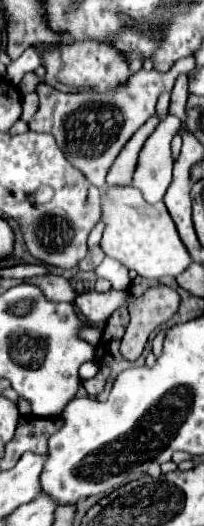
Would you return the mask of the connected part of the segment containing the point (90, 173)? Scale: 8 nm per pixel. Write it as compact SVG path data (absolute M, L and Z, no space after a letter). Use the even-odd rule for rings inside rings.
M173 67L169 73L157 71L139 71L131 75L125 85L111 89L109 93L85 91L85 93L63 93L45 83L37 85L39 107L37 113L29 121L29 129L33 131L49 131L59 149L65 153L67 161L77 167L95 187L105 187L105 175L113 165L117 153L131 139L131 135L155 113L155 103L161 93L171 91L177 77L183 71Z

